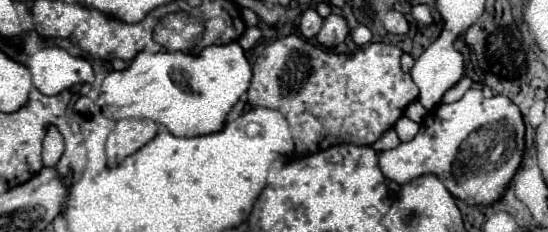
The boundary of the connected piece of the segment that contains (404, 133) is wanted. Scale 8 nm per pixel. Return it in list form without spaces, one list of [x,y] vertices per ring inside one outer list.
[[[404,115],[404,117],[400,117],[400,121],[396,121],[394,129],[396,129],[396,133],[398,133],[400,141],[410,141],[410,139],[418,133],[418,129],[420,129],[420,127],[418,127],[418,123],[410,121],[410,119]]]

